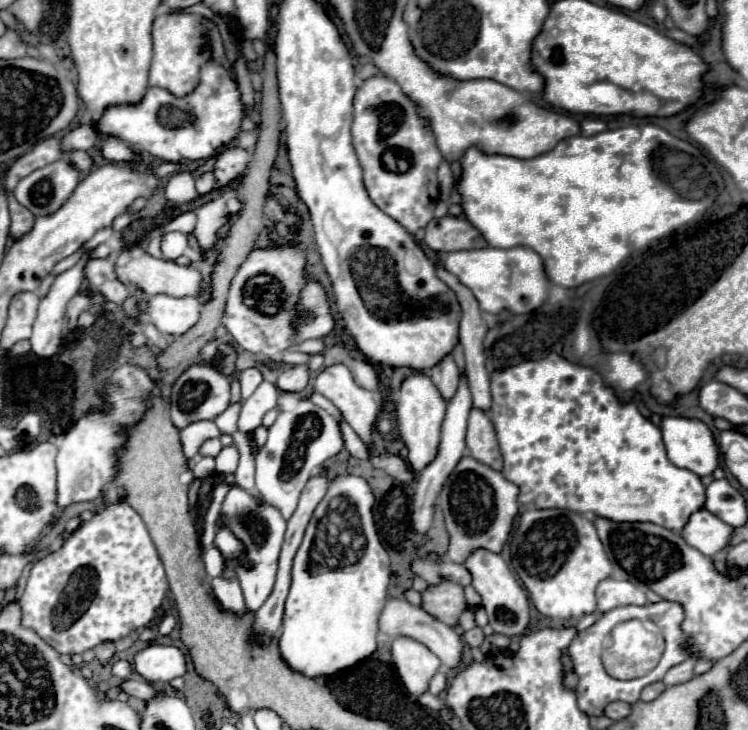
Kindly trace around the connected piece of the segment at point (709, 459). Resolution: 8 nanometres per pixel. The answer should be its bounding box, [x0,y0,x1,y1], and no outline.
[662,417,718,475]

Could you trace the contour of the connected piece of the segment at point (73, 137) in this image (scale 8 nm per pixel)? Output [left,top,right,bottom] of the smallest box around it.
[62,123,96,153]

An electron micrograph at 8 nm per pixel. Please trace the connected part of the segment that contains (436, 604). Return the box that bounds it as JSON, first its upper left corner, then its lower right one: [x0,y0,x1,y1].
[422,581,468,627]

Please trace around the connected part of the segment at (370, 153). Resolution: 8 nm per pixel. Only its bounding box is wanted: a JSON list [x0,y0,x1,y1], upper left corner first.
[352,75,442,235]

